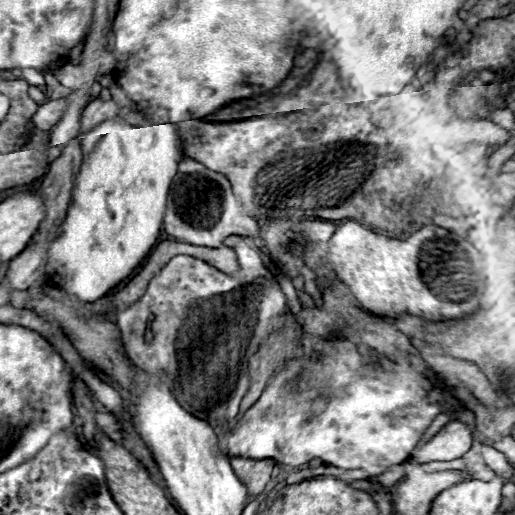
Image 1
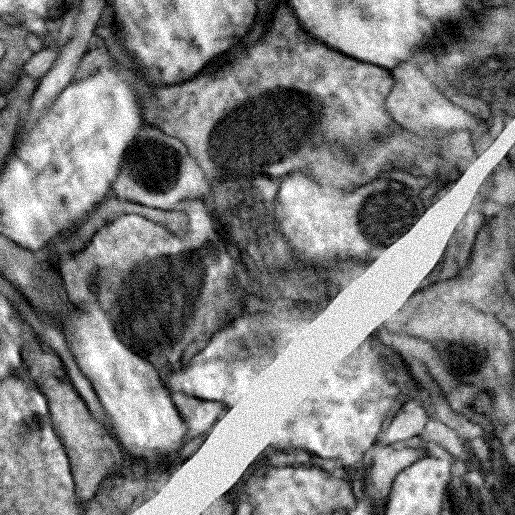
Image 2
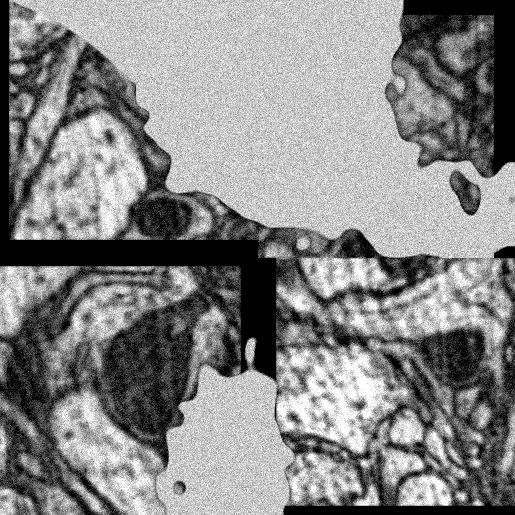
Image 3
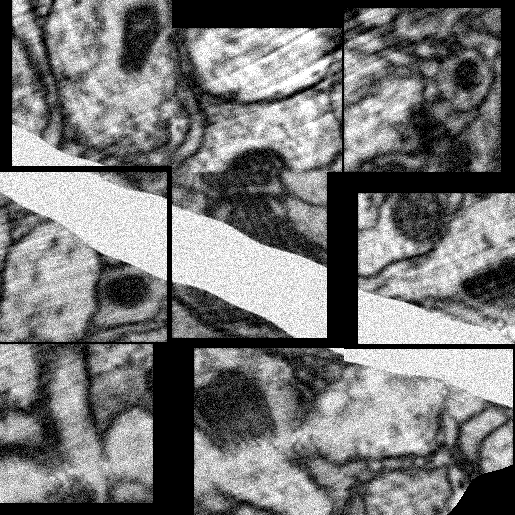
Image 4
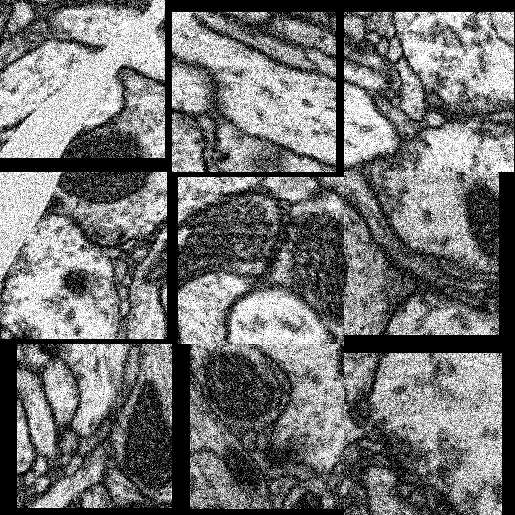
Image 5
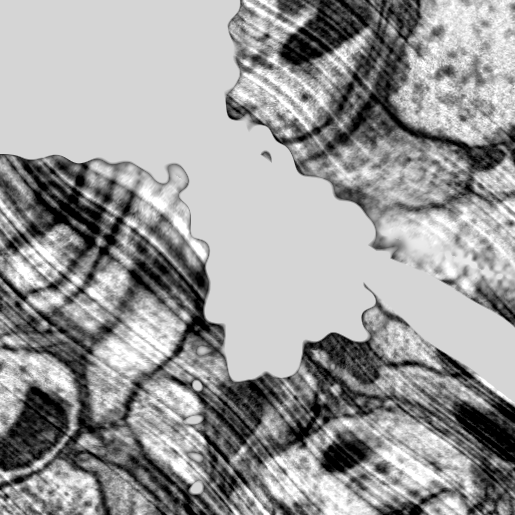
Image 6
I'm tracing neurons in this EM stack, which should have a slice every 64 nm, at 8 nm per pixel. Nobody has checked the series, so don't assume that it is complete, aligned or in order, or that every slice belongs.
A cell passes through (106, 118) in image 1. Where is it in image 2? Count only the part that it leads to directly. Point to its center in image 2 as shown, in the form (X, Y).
(100, 60)

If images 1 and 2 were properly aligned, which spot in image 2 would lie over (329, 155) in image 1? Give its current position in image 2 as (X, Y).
(270, 106)

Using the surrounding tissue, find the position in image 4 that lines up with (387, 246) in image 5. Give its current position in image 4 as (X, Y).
(200, 131)

